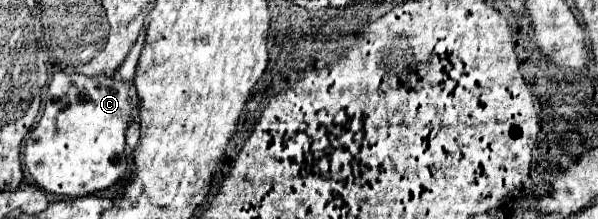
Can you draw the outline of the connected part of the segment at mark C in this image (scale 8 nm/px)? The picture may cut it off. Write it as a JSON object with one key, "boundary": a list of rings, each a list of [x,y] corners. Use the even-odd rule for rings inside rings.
{"boundary":[[[54,73],[42,119],[30,131],[22,159],[34,185],[60,197],[84,197],[112,187],[126,175],[124,133],[130,115],[138,115],[134,83]]]}

